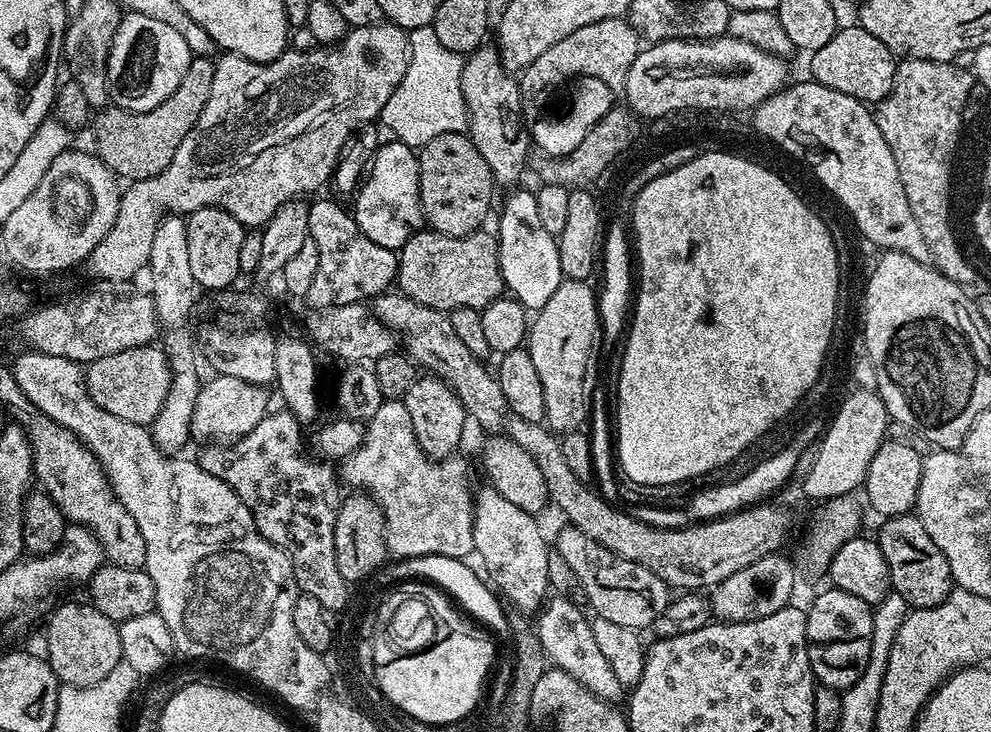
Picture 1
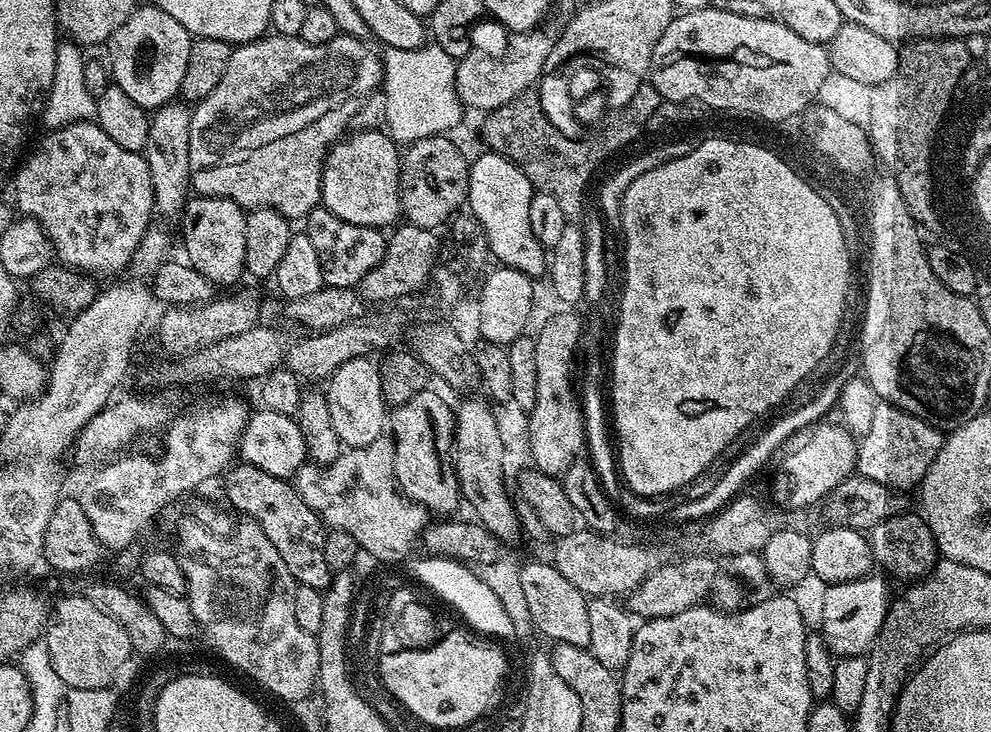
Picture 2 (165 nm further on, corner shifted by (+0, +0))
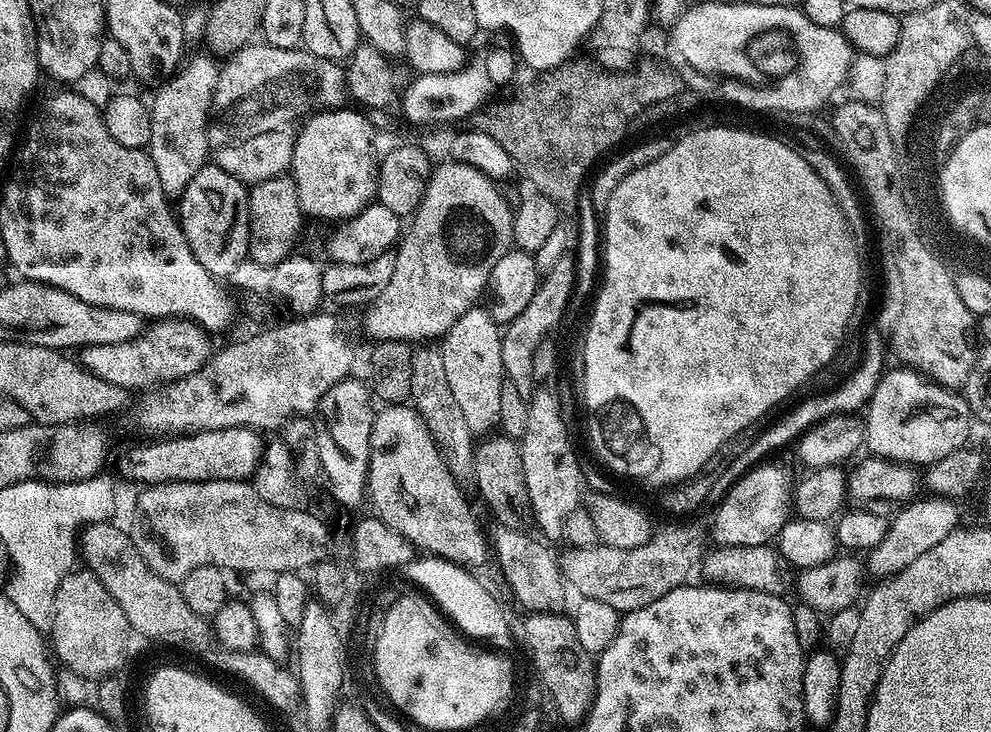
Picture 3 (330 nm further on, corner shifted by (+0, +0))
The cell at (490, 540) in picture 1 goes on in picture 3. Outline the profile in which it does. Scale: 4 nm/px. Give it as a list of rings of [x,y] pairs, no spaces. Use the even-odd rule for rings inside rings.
[[[480,306],[471,308],[439,341],[438,349],[450,382],[451,393],[462,410],[463,419],[473,434],[491,433],[500,423],[502,382],[506,378],[502,366],[501,329],[492,316]]]

